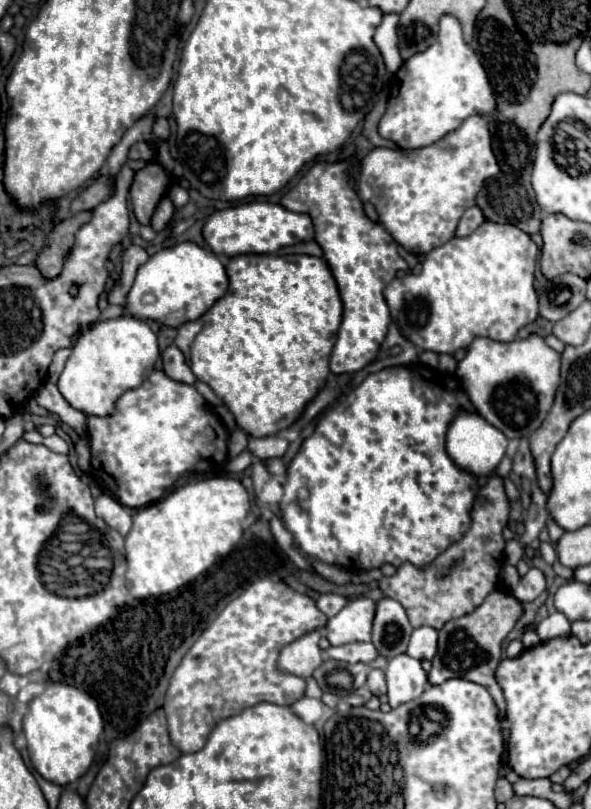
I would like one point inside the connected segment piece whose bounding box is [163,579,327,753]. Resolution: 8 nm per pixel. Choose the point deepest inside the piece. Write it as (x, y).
(231, 666)

